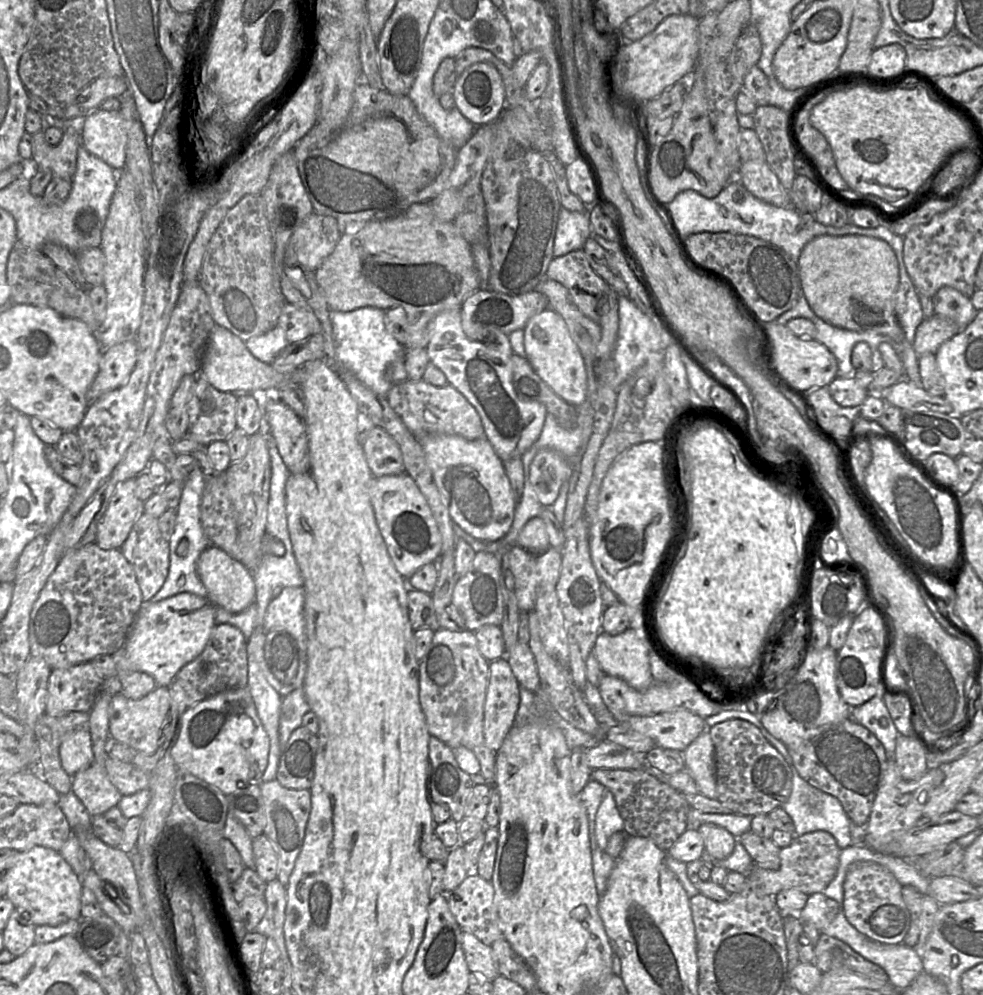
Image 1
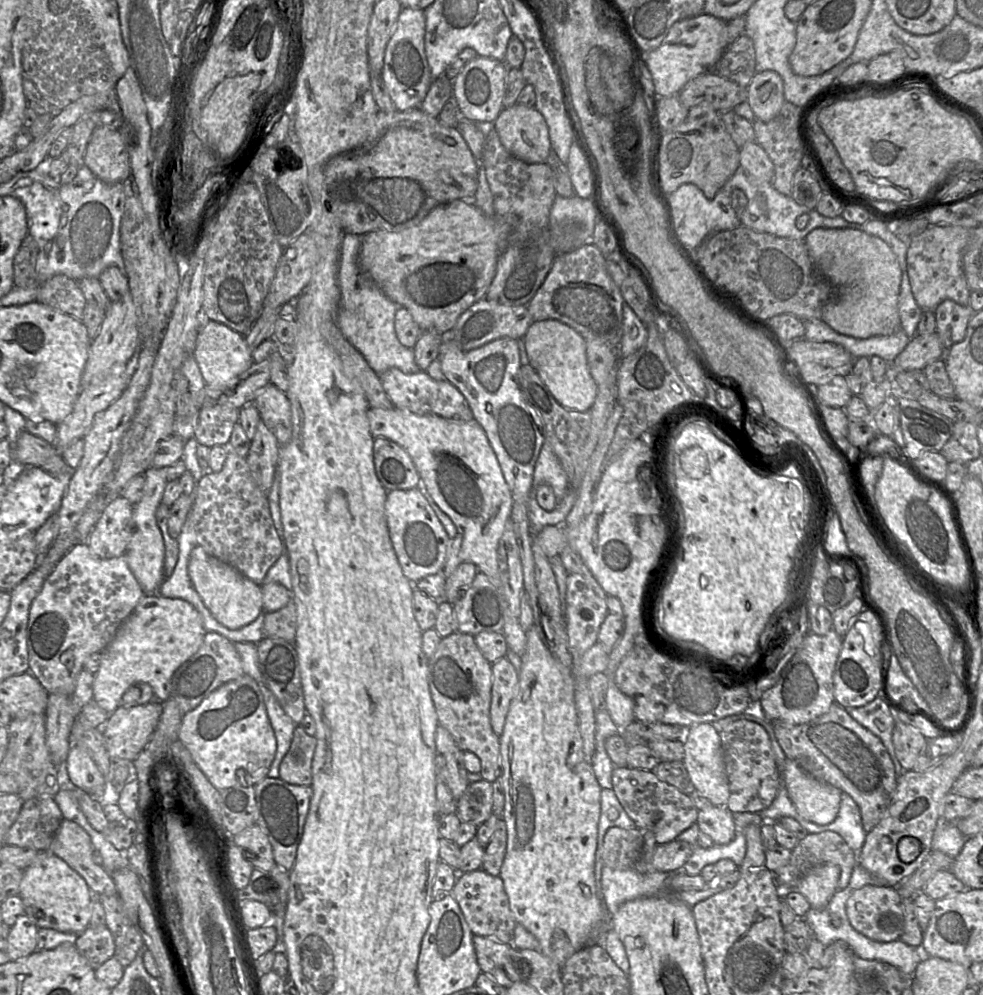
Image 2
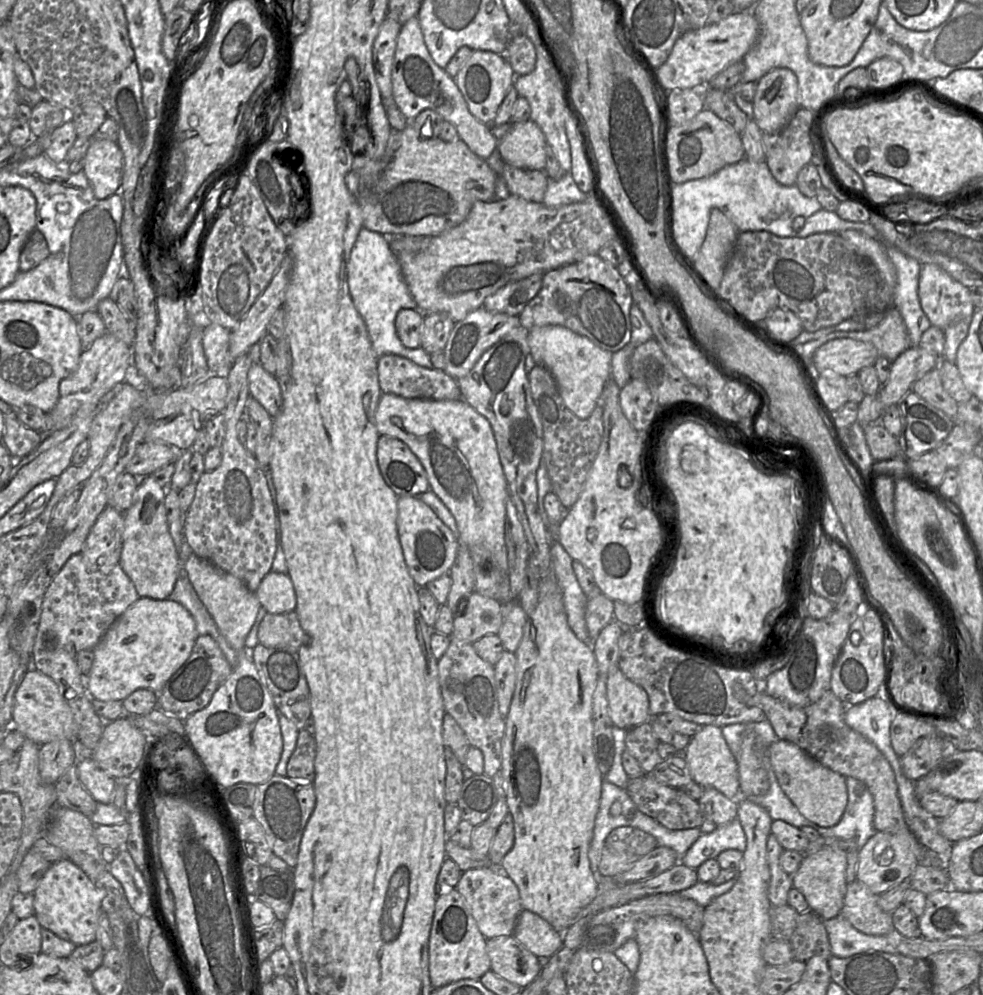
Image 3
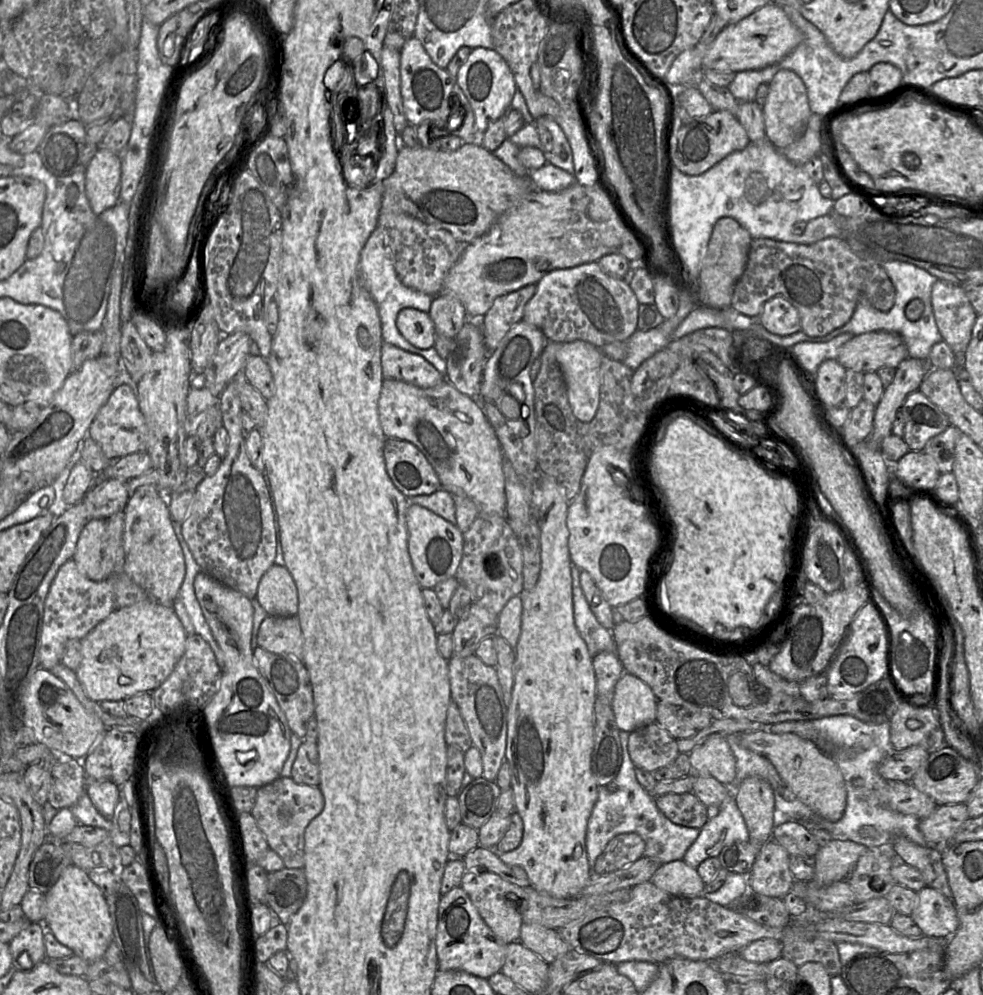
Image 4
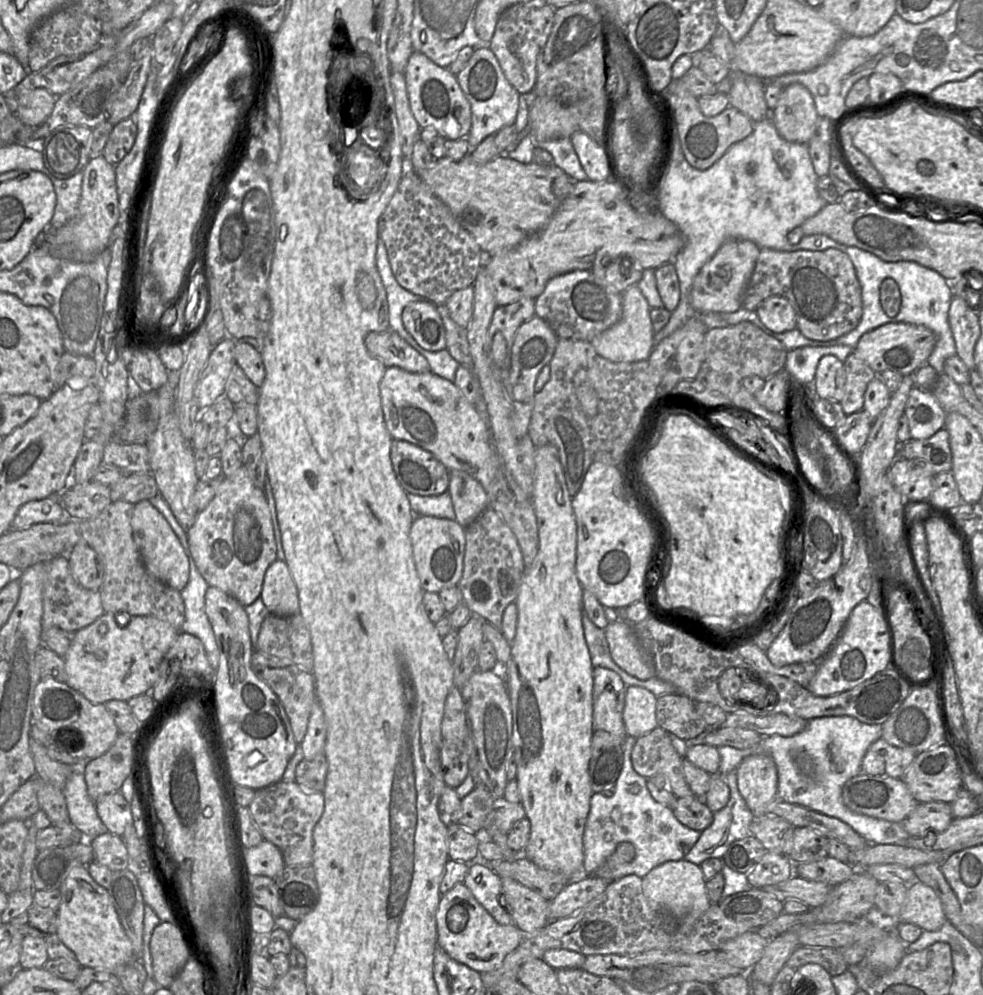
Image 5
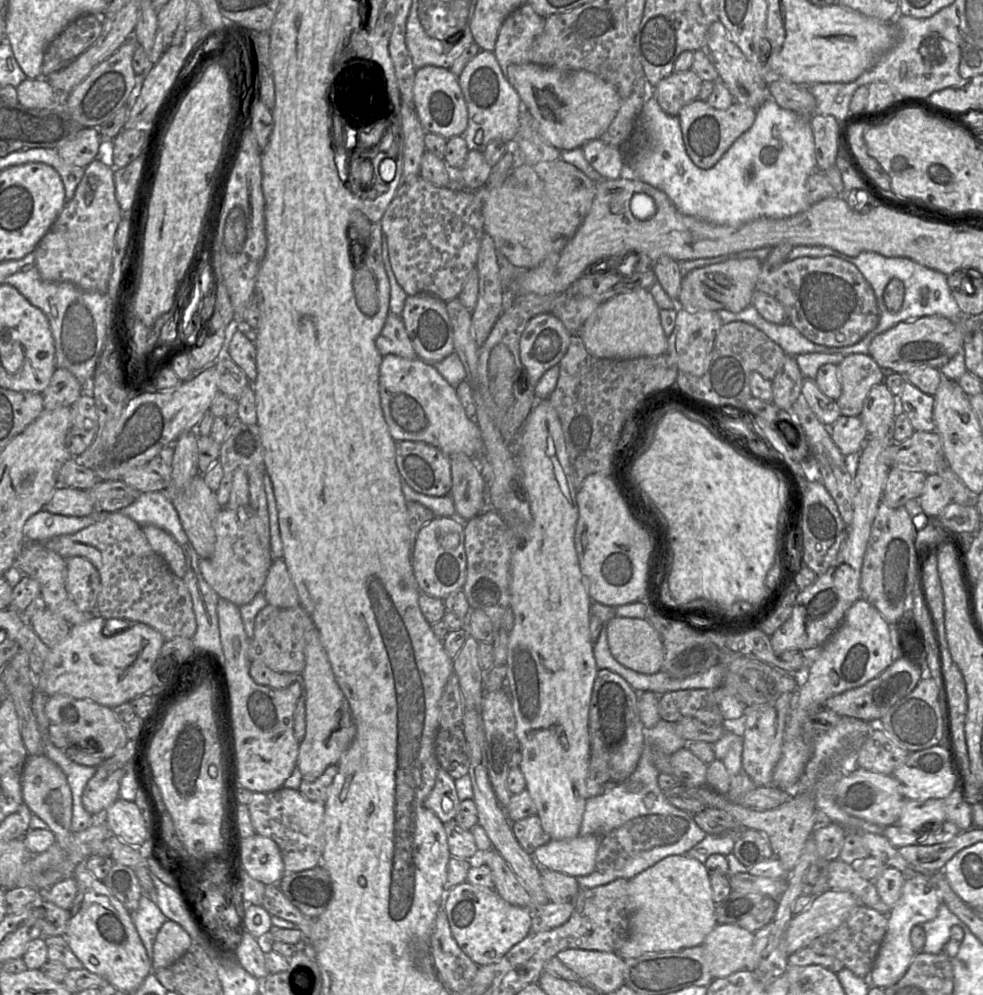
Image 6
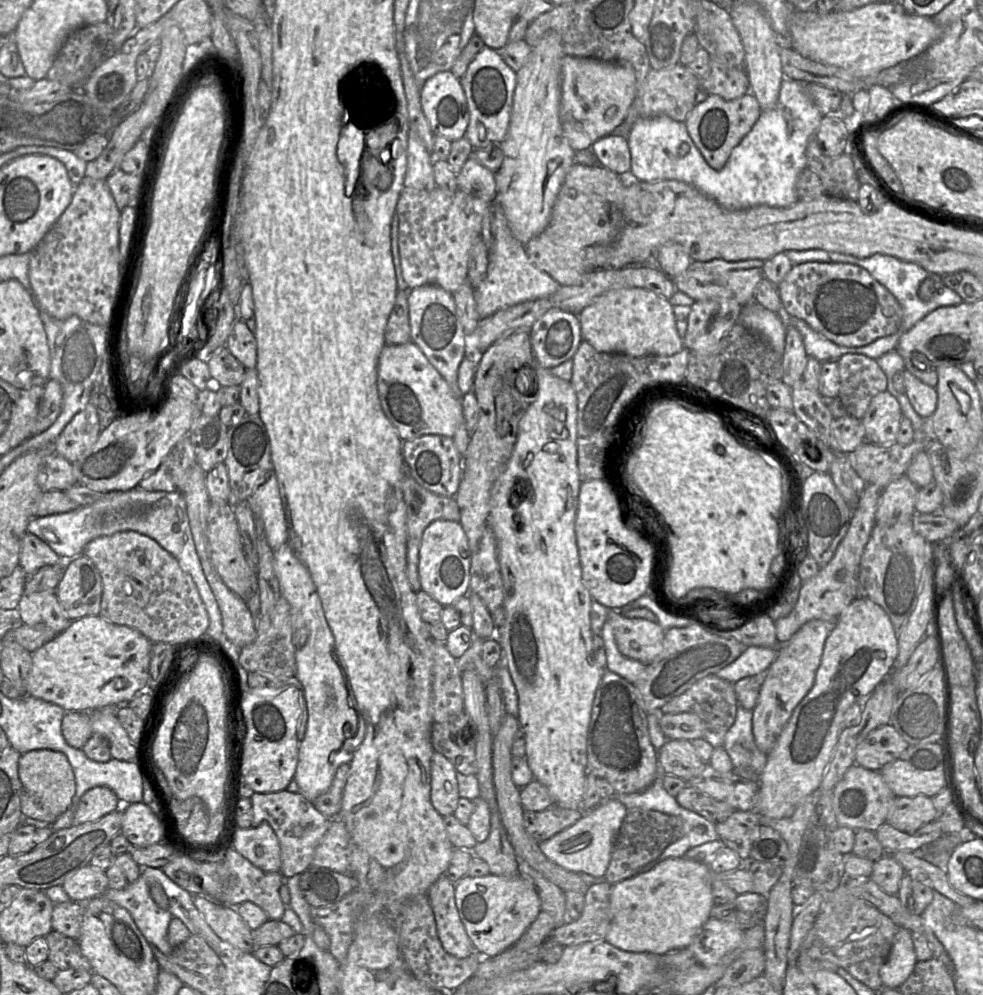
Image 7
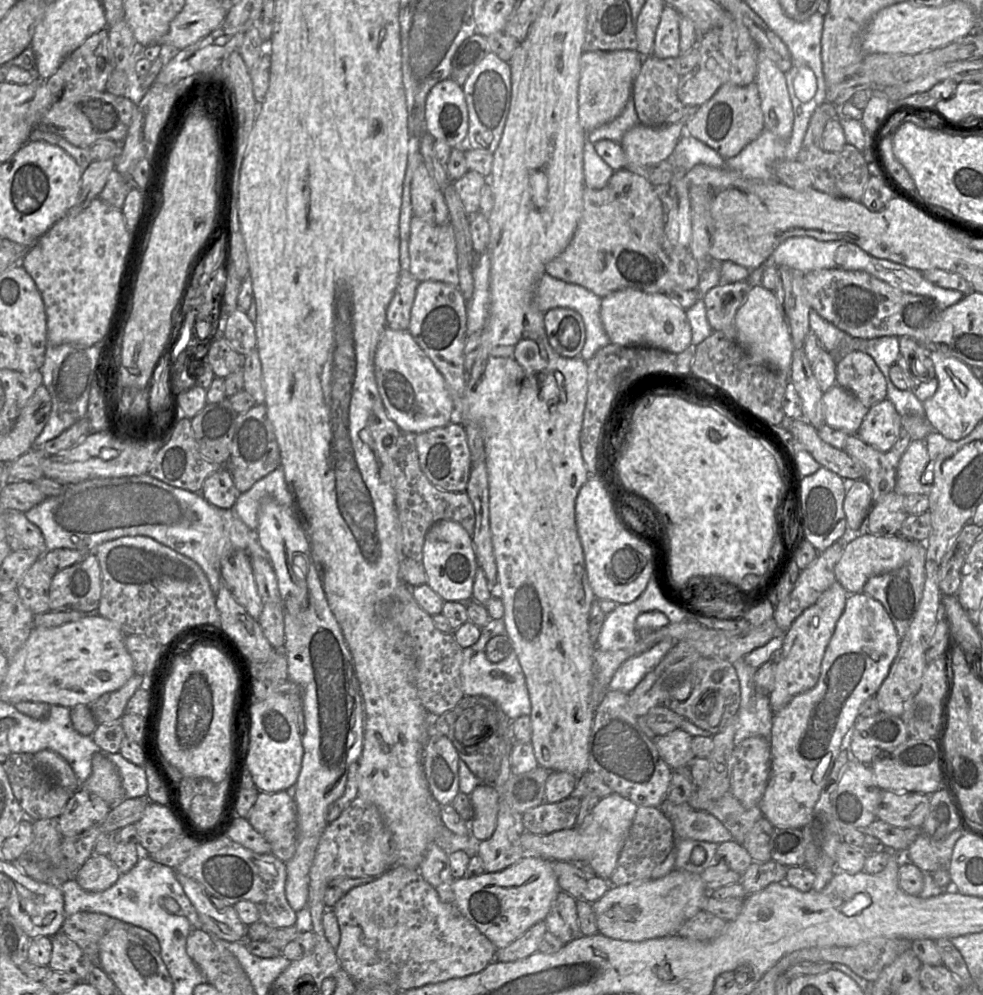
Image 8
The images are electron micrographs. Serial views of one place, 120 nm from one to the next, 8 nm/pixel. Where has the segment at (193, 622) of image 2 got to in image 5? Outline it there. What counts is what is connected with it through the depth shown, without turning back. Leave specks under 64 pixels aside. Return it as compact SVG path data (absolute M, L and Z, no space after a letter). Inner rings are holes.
M105 612L92 624L75 632L70 648L63 657L65 683L94 704L104 704L110 700L128 701L153 689L158 680L160 663L180 633L168 622L154 616L132 616L126 626L120 626L115 614Z

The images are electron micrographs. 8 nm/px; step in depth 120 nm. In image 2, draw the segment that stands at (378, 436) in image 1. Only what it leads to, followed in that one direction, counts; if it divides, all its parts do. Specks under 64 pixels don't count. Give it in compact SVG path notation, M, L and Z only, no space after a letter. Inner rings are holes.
M384 437L375 438L373 458L376 475L387 491L421 486L421 478L411 457L396 442Z

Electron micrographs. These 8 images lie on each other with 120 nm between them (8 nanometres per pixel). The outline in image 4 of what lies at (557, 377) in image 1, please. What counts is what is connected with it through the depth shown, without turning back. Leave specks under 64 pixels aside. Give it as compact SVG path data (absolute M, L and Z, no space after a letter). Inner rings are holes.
M573 341L555 344L555 359L562 371L566 386L568 401L574 416L583 423L589 423L594 418L600 400L599 370L603 357L600 349L586 341Z

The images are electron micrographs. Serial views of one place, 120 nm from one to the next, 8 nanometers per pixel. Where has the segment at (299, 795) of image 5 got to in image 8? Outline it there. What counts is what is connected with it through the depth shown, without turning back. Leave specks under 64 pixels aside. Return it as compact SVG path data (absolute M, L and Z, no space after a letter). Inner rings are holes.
M286 791L259 792L246 819L267 840L274 856L284 863L293 857L297 841L297 813L295 800Z

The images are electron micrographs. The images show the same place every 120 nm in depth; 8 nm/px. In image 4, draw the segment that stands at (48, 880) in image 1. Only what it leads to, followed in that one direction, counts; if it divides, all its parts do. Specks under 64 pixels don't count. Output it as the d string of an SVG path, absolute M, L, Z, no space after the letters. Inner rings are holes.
M67 866L56 883L45 893L45 897L46 905L43 924L46 930L51 931L61 944L73 951L74 955L88 962L102 958L113 940L112 920L103 894L90 880L88 873L77 866Z

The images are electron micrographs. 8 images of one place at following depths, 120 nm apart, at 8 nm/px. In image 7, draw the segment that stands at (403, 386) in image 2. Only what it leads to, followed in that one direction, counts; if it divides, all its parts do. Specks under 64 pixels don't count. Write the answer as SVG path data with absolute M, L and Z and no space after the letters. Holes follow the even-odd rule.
M398 290L394 307L385 328L386 345L402 345L411 341L409 324L409 290Z

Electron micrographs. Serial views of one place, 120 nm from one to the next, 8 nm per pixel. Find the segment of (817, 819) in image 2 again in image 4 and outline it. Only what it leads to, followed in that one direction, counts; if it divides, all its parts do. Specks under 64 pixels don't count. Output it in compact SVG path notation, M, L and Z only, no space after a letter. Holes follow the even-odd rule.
M753 731L740 735L740 746L766 757L796 798L821 818L831 822L841 819L847 801L843 775L834 760L822 752L814 742L794 733Z

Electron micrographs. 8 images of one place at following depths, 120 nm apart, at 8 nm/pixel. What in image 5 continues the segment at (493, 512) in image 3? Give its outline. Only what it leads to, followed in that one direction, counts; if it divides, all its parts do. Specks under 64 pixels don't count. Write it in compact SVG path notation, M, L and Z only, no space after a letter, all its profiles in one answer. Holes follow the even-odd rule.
M387 367L380 382L380 396L386 427L393 439L408 441L432 453L449 470L464 471L489 490L497 468L498 454L492 444L488 421L470 404L453 382L433 372L411 373L399 367Z

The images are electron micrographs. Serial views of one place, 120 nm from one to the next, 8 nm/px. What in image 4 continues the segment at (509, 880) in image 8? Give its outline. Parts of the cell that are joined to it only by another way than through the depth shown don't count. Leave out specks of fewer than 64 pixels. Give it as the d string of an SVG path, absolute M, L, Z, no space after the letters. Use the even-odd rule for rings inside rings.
M461 886L441 896L436 931L438 971L457 970L489 979L503 967L506 945L497 940Z

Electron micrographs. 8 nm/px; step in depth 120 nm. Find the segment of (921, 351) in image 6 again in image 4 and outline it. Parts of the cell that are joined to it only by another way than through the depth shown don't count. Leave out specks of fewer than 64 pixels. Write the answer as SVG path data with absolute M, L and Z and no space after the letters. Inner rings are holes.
M873 331L854 336L838 351L836 361L856 372L877 372L881 367L897 366L908 358L902 337L893 332Z

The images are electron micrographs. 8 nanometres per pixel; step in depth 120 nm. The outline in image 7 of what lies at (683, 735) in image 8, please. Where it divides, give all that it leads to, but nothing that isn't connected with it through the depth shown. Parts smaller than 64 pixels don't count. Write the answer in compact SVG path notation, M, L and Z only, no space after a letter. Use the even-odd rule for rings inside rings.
M667 739L658 750L658 763L664 774L672 774L688 782L703 771L706 762L699 757L690 740Z

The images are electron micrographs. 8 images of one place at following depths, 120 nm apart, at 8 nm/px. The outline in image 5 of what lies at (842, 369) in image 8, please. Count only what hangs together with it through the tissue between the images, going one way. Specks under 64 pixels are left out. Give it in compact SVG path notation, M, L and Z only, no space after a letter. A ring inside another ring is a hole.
M854 353L844 362L844 369L846 381L840 404L845 415L850 415L863 410L867 385L877 374Z

